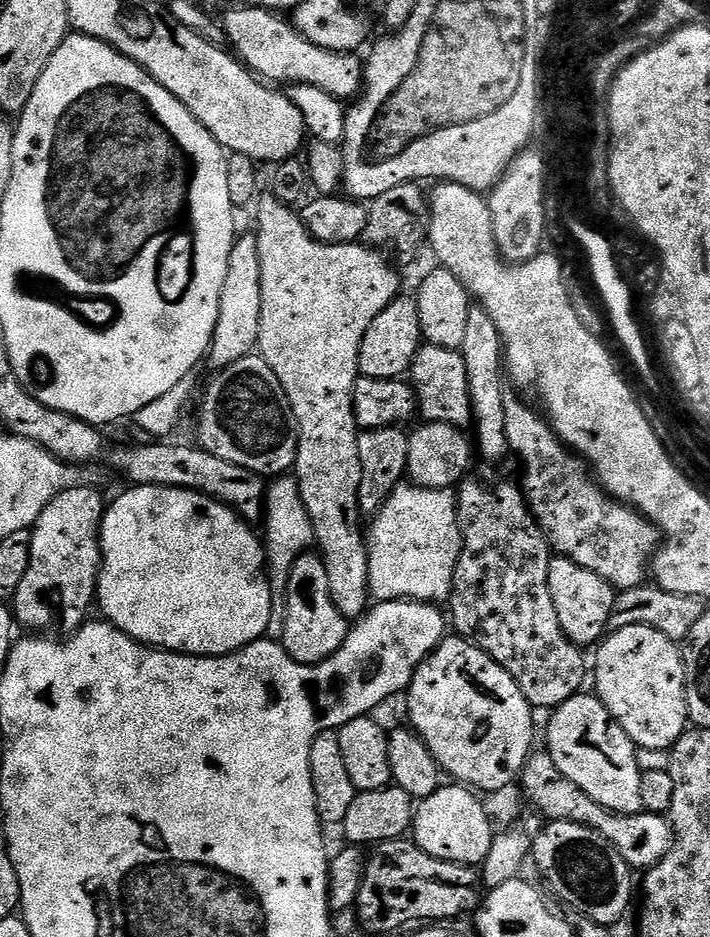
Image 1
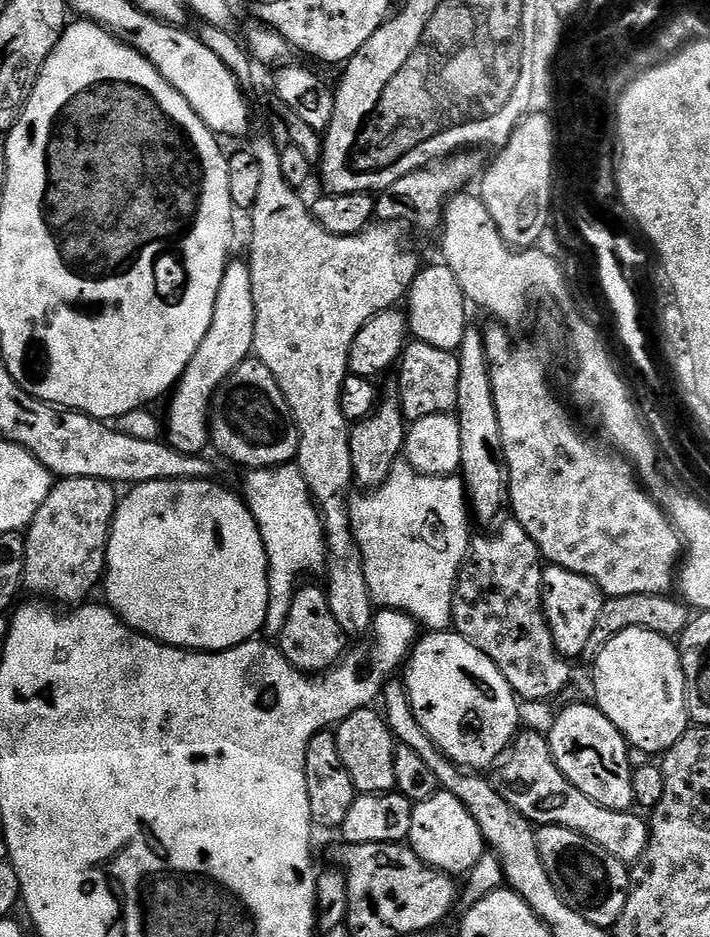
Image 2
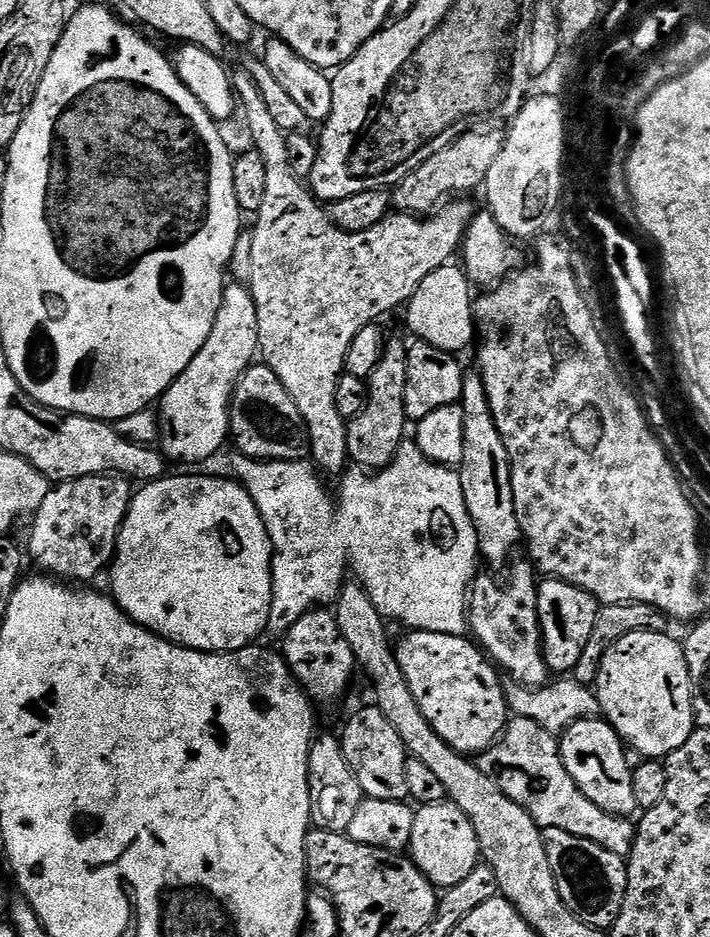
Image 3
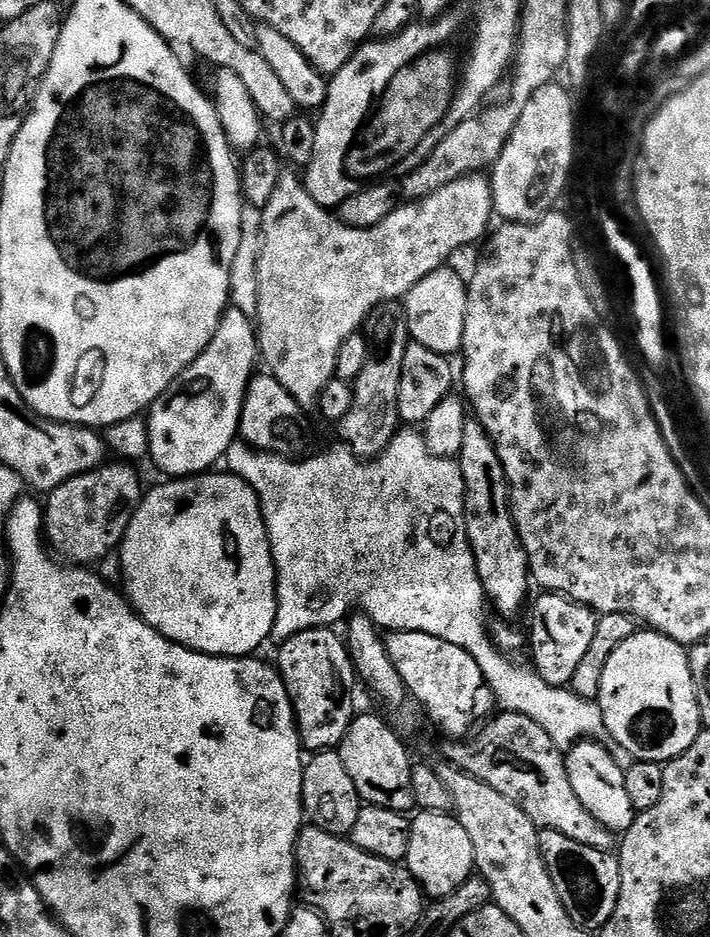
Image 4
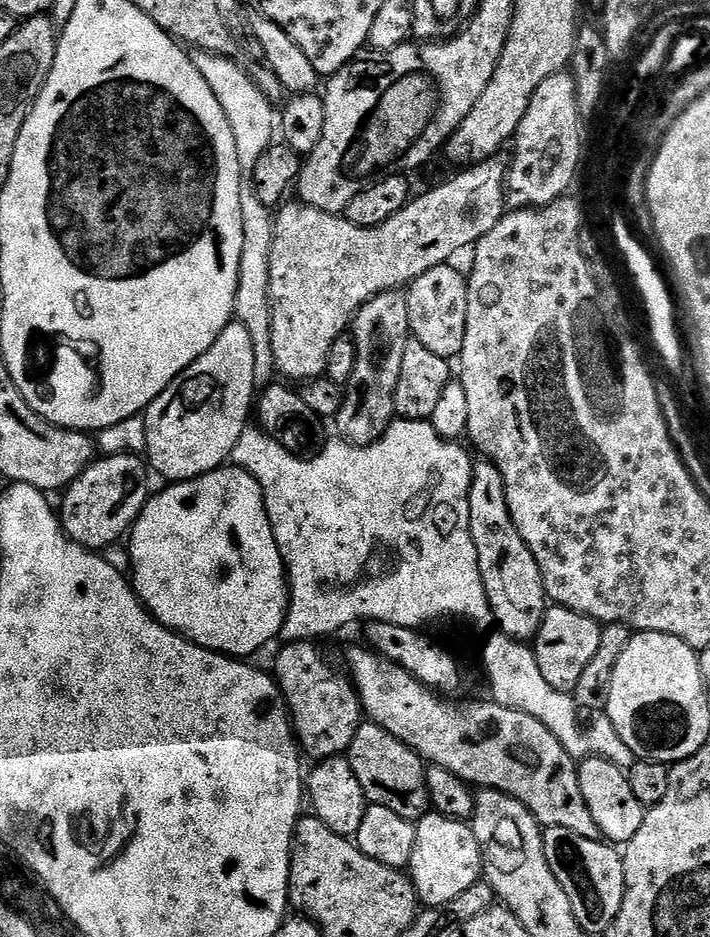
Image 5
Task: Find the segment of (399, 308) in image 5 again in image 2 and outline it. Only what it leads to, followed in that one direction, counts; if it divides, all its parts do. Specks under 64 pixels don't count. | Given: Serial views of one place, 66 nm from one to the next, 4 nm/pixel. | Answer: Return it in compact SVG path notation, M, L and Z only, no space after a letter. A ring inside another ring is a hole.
M383 389L383 399L376 405L376 409L364 420L357 420L351 425L350 462L352 463L352 479L361 489L375 490L383 486L390 470L401 459L404 450L404 440L408 437L408 424L404 419L404 411L400 405L400 389Z

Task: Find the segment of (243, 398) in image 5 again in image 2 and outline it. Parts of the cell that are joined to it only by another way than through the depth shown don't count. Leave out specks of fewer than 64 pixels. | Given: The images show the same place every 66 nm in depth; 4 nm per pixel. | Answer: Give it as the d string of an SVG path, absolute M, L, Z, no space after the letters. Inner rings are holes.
M229 259L222 286L218 286L218 298L214 302L214 318L210 322L210 330L206 330L206 338L202 338L202 346L190 358L186 370L171 393L172 401L168 404L168 420L166 416L166 443L174 450L187 456L199 456L210 444L210 413L214 404L208 399L217 395L218 389L228 379L237 366L253 355L254 342L254 290L248 269L247 259Z

